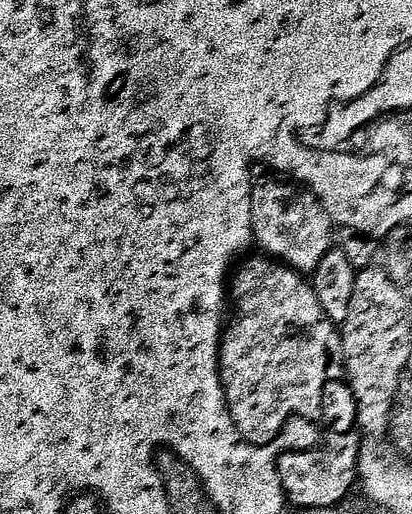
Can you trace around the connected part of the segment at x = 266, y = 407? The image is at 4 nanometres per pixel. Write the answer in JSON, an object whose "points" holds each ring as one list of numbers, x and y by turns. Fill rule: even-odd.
{"points":[[246,257,240,263,242,266,238,270,236,267,235,273,231,278,231,306,232,309,234,306,237,311,234,314,232,311,231,321,223,330,221,339,221,383,225,389,225,402,229,405,229,414,233,418,235,428,241,433,242,438,251,443,252,446,265,446,268,438,273,438,273,434,277,434,277,426,281,426,281,422,285,422,285,418,289,418,289,410,293,410,293,406,337,406,337,430,349,430,349,414,355,414,353,408,357,405,357,401,345,373,342,331,328,318,313,286,308,281,304,282,301,279,304,277,298,271,294,270,292,266,287,266,280,261,274,260,272,257,264,257]]}

